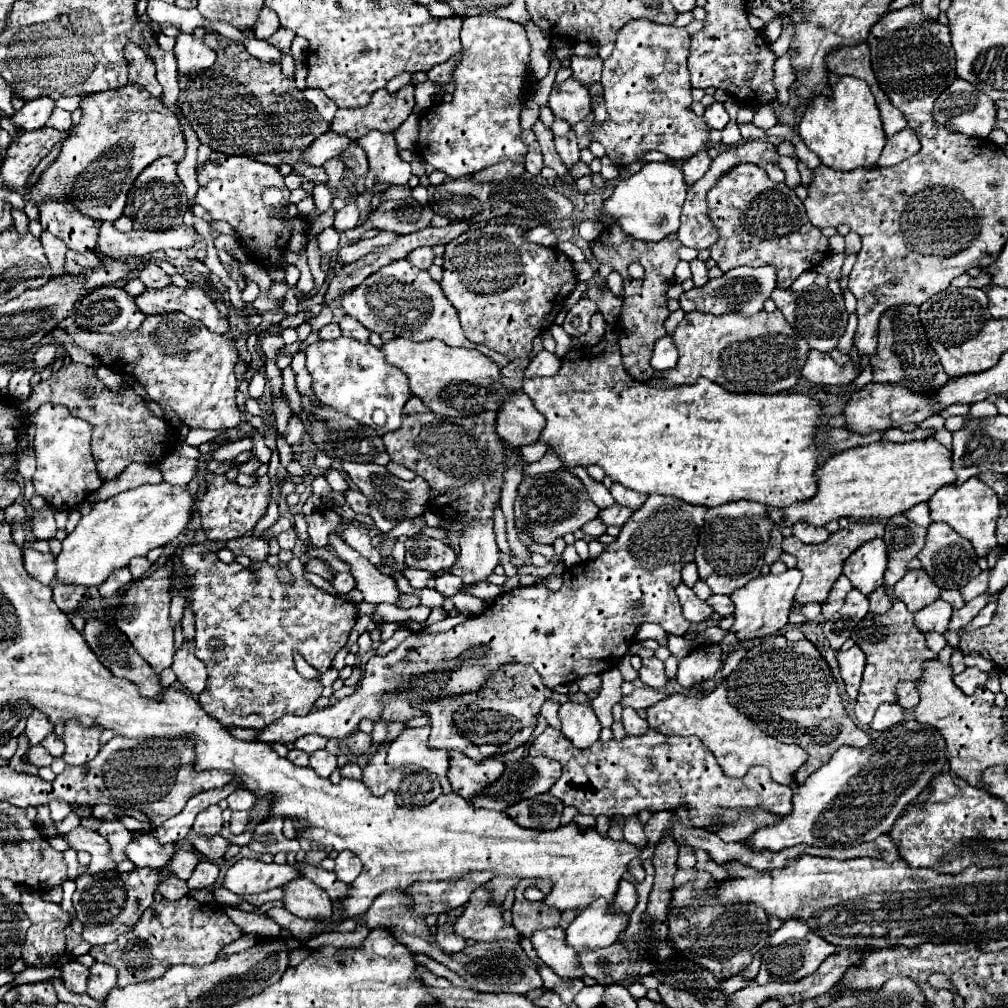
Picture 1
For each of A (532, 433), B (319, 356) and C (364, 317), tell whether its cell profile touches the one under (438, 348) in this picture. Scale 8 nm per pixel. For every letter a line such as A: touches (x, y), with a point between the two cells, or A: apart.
A: touches (504, 401)
B: touches (399, 368)
C: touches (439, 340)

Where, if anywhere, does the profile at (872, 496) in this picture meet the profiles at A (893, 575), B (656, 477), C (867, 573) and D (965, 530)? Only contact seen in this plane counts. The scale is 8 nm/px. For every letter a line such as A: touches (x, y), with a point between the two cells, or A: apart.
A: touches (893, 515)
B: touches (804, 500)
C: apart
D: touches (937, 490)

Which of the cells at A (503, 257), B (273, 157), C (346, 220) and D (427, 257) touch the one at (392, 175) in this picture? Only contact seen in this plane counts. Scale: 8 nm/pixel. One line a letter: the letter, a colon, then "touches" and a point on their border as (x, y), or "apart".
A: apart
B: apart
C: apart
D: apart

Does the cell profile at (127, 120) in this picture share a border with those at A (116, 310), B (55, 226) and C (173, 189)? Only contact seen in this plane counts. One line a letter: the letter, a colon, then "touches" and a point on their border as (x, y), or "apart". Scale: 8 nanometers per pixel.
A: apart
B: touches (72, 205)
C: touches (141, 171)

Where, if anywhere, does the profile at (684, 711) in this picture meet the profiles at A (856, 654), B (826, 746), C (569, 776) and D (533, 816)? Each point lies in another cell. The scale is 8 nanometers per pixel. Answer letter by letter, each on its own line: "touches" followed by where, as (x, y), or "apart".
A: apart
B: touches (766, 732)
C: touches (717, 761)
D: apart

